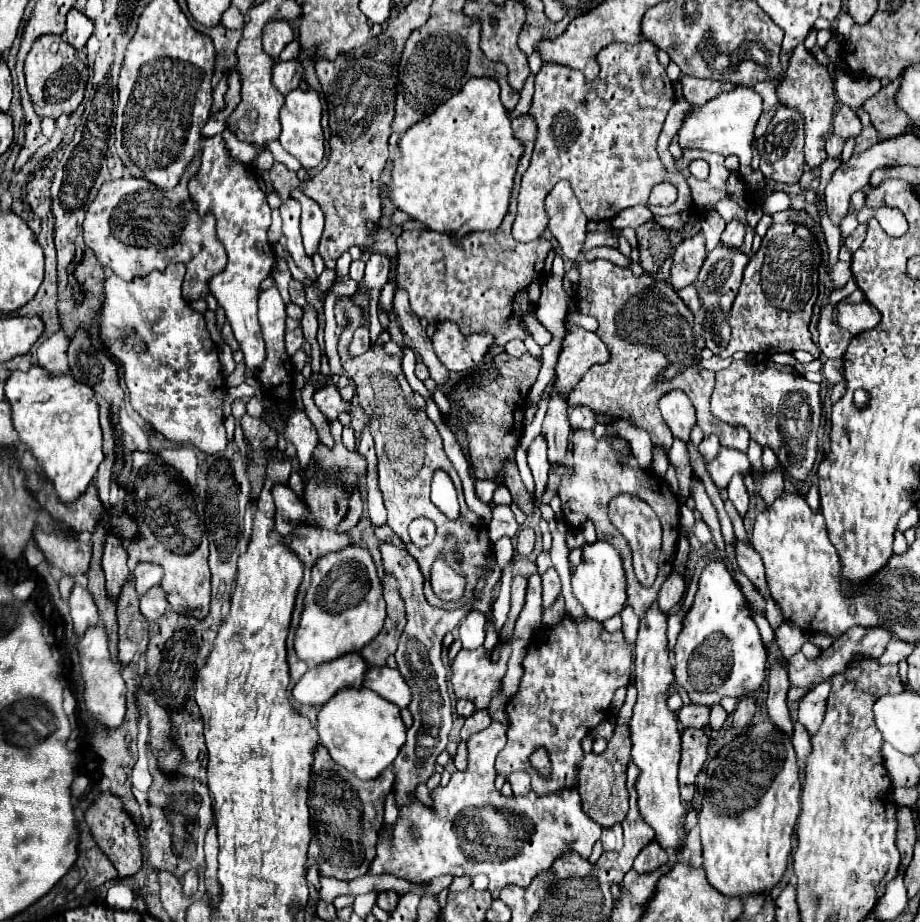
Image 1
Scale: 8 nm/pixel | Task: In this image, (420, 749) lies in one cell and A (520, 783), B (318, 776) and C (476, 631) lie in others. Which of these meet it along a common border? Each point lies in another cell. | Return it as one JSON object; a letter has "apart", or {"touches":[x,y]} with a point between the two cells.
{"A":"apart","B":{"touches":[394,777]},"C":{"touches":[464,618]}}

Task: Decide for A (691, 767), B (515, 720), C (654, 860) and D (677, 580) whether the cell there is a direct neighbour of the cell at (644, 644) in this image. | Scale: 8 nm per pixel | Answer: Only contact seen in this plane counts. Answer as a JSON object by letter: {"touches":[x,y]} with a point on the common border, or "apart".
{"A":{"touches":[677,773]},"B":{"touches":[632,664]},"C":{"touches":[660,845]},"D":{"touches":[660,607]}}

